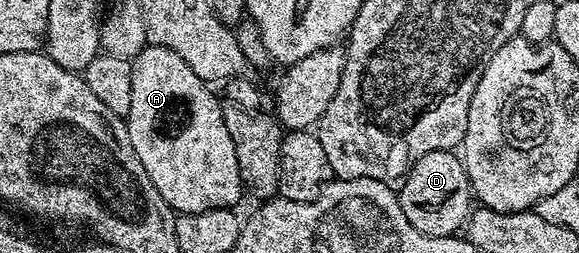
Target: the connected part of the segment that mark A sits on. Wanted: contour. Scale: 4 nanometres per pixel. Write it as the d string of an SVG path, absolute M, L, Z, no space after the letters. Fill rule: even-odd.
M147 44L146 48L140 51L140 55L136 55L130 62L130 66L132 67L132 107L124 120L128 127L128 135L132 139L132 147L140 159L140 163L144 163L144 171L148 171L148 179L152 179L152 187L156 187L156 191L160 191L160 195L164 195L166 202L178 215L237 206L237 201L244 197L244 190L240 179L240 167L236 163L236 147L232 143L232 135L228 135L228 127L224 127L223 102L214 98L214 93L210 90L213 88L207 82L202 81L200 75L196 75L196 71L192 71L192 67L188 67L188 63L184 63L184 59L180 59L180 55L176 55L176 51L168 51L168 47Z

